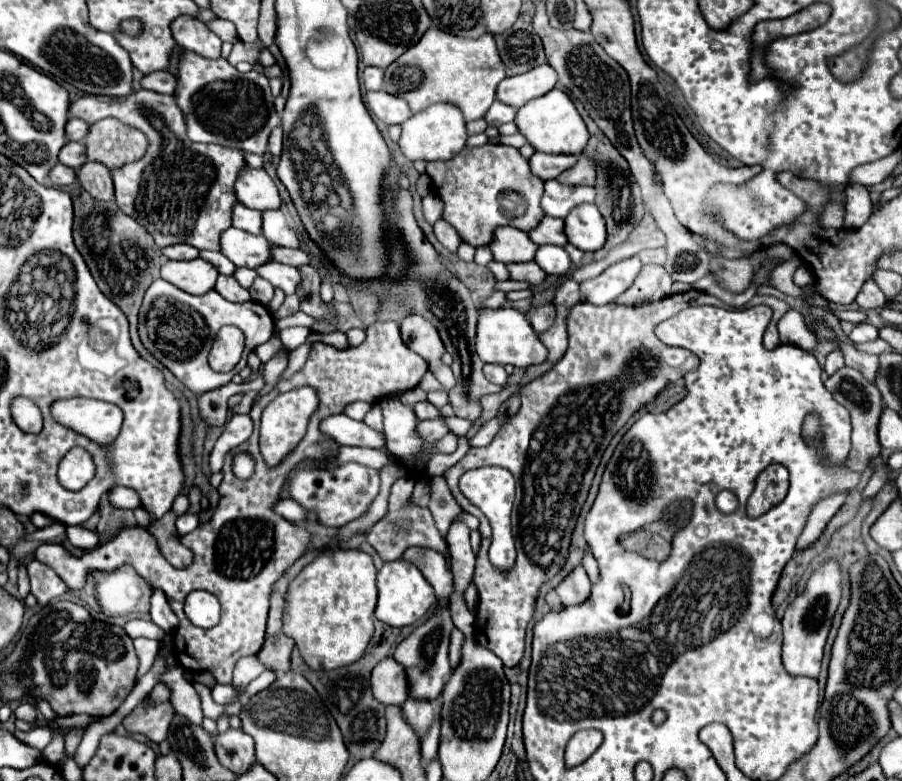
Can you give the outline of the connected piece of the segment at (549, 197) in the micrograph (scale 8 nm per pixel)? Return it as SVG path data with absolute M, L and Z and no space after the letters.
M548 179L542 195L542 209L550 217L566 217L580 203L594 203L596 191L588 185L562 185L556 179Z

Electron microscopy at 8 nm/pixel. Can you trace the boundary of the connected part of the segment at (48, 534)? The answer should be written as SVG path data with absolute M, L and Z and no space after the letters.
M55 521L51 525L37 529L35 532L26 535L26 539L30 541L48 542L56 536L59 536L66 531L66 526L60 522Z

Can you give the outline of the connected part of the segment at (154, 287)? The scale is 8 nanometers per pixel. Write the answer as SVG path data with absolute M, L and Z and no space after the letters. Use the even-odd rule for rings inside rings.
M156 279L144 295L144 303L140 309L138 333L140 333L144 347L160 363L164 363L176 375L176 379L180 379L196 395L202 395L210 389L226 385L236 373L240 373L246 367L248 353L272 337L274 319L272 319L270 311L260 303L254 303L254 301L232 303L216 291L208 291L206 295L196 297L196 295L190 295L190 293L174 287L172 283L164 281L164 279ZM224 325L238 327L246 337L246 347L244 347L244 355L242 355L240 363L232 371L218 373L218 371L212 371L212 367L208 365L208 353L210 353L214 335Z

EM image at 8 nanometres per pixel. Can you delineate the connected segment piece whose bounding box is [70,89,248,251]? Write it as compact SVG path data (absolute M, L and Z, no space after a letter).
M140 89L124 99L106 99L106 97L86 95L72 103L70 115L86 119L86 123L90 125L106 117L116 117L122 123L128 123L146 133L150 141L148 153L136 163L128 163L120 169L114 169L112 177L114 177L118 207L122 207L126 215L138 219L138 223L142 223L154 235L154 241L158 243L158 247L188 243L188 245L194 245L196 249L220 251L220 237L232 225L232 207L238 203L234 195L234 183L240 171L248 167L244 159L244 151L222 147L222 145L202 145L202 143L190 141L186 135L186 119L180 107L176 105L174 95L162 95L162 93L154 93L146 89Z

